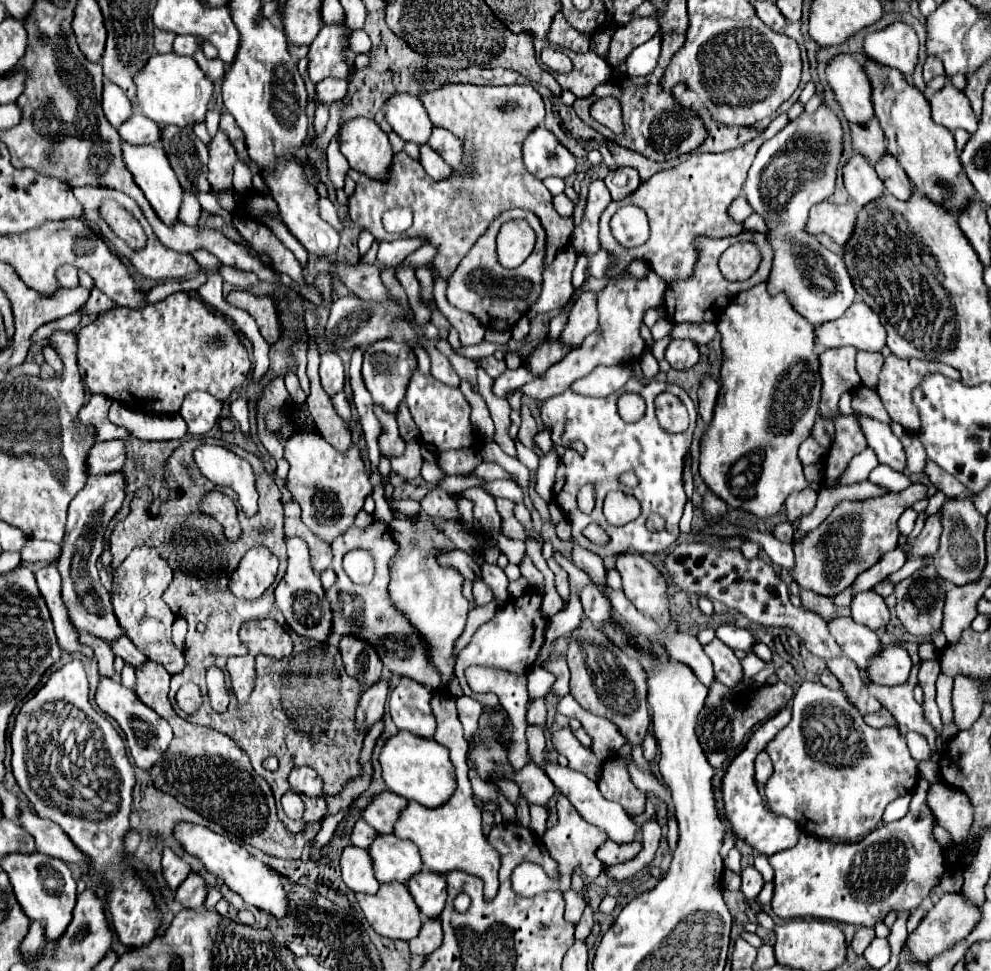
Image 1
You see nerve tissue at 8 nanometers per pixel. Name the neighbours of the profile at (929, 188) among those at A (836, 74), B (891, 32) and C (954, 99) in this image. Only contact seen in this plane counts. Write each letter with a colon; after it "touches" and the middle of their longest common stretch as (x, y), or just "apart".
A: touches (869, 87)
B: touches (888, 65)
C: touches (934, 121)

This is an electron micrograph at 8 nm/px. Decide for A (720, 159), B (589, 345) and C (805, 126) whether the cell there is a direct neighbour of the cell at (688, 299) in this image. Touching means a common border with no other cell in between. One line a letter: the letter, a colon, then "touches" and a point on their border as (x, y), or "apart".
A: touches (694, 266)
B: touches (664, 292)
C: touches (772, 256)

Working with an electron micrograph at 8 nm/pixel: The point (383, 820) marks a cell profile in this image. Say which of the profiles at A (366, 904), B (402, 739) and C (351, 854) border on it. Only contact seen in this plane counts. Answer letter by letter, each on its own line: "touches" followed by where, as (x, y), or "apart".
A: apart
B: touches (397, 794)
C: apart

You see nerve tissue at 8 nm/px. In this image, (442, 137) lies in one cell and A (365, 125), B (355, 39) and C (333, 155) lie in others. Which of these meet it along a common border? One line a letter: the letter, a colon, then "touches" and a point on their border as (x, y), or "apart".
A: apart
B: apart
C: apart

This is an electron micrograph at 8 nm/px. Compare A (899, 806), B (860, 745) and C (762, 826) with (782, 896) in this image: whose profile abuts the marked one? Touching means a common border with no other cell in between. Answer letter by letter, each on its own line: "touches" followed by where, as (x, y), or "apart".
A: touches (903, 815)
B: touches (839, 841)
C: touches (788, 848)

